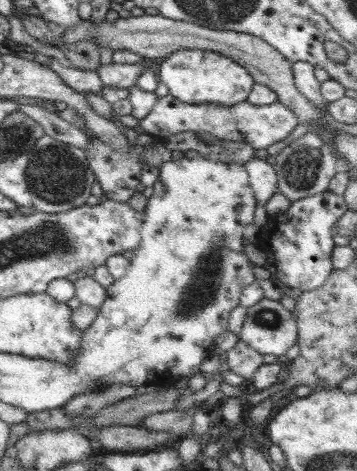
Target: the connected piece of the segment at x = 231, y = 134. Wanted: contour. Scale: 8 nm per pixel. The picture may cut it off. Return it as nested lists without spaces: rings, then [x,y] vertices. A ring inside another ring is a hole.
[[[173,95],[158,96],[156,105],[143,119],[139,119],[138,126],[142,133],[153,136],[156,140],[184,131],[194,133],[210,133],[220,141],[242,141],[254,149],[267,149],[284,141],[296,125],[296,115],[277,101],[268,105],[254,105],[247,99],[236,104],[224,106],[213,103],[191,104],[184,103]]]

